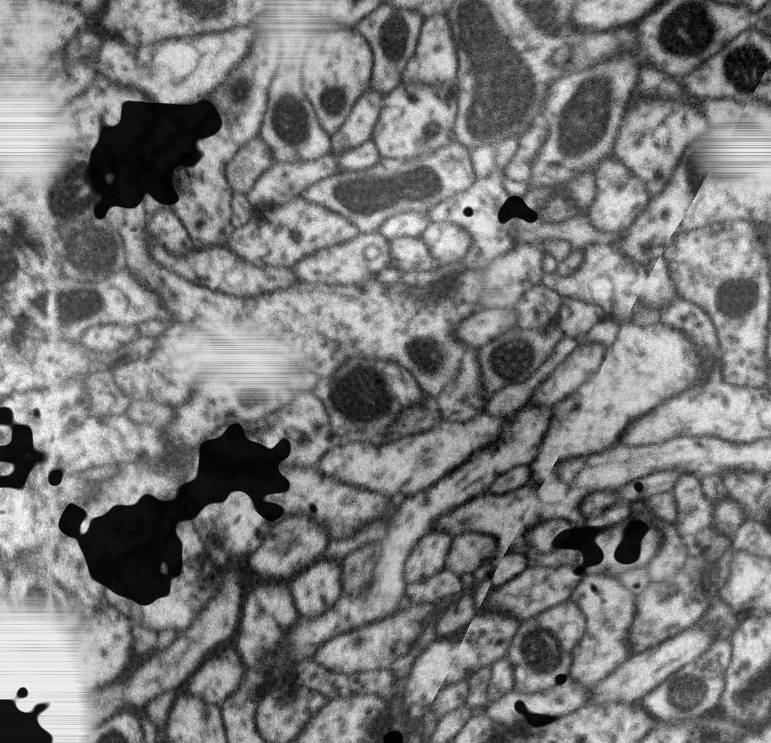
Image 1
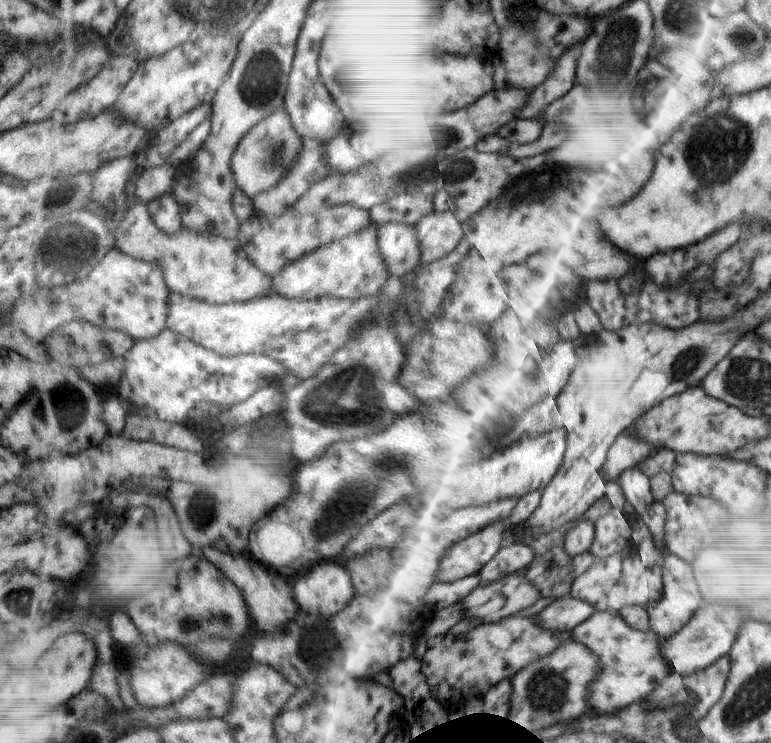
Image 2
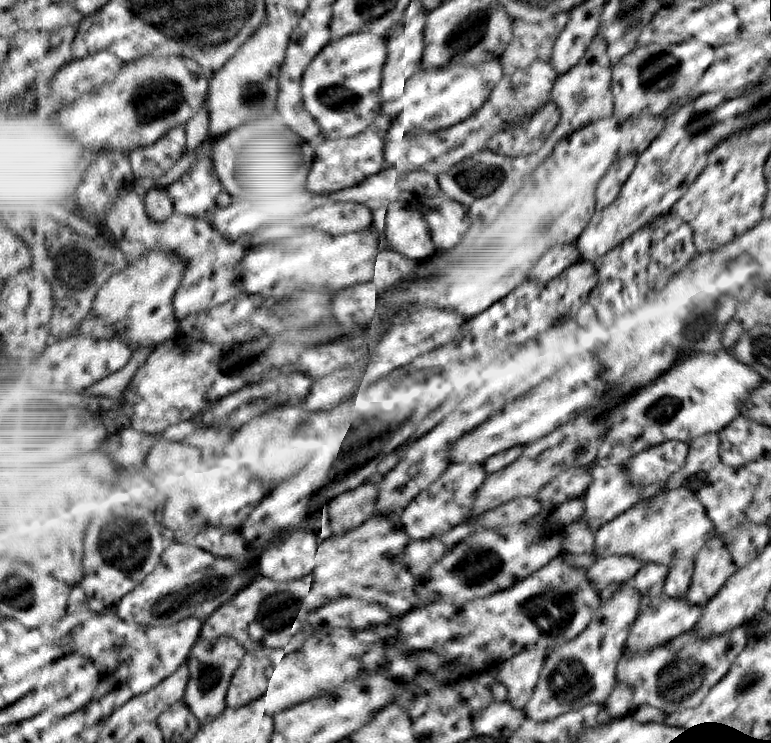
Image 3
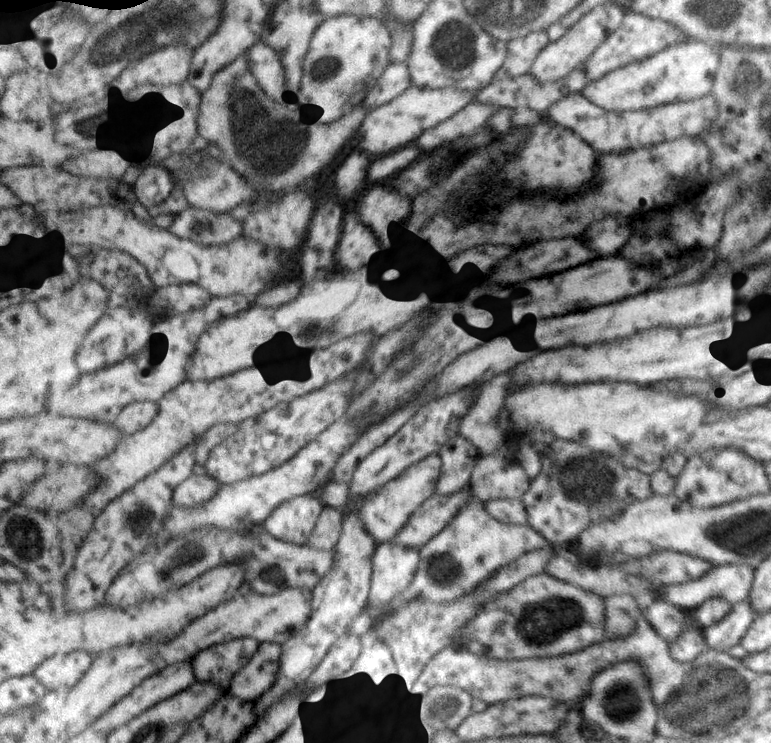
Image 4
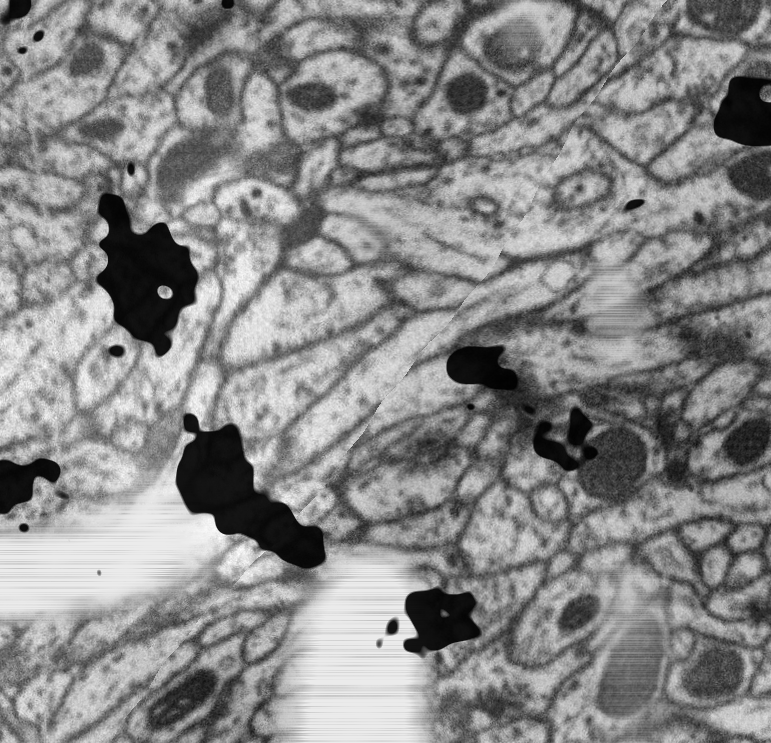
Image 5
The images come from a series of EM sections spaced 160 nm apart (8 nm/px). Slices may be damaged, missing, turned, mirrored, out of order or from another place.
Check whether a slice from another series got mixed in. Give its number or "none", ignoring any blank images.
none

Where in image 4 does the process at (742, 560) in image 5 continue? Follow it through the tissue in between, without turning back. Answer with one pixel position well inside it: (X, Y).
(728, 635)

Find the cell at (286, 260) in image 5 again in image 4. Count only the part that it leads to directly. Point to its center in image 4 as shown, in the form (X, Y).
(358, 248)

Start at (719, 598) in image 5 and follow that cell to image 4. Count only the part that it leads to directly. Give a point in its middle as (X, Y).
(770, 629)

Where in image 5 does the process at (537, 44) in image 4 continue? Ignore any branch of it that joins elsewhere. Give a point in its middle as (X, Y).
(535, 92)

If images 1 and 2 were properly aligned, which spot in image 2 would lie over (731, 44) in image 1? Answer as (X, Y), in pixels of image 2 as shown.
(729, 20)

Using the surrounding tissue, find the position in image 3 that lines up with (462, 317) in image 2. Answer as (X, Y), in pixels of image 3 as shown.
(478, 299)

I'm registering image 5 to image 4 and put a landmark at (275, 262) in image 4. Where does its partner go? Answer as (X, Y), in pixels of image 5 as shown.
(254, 252)

